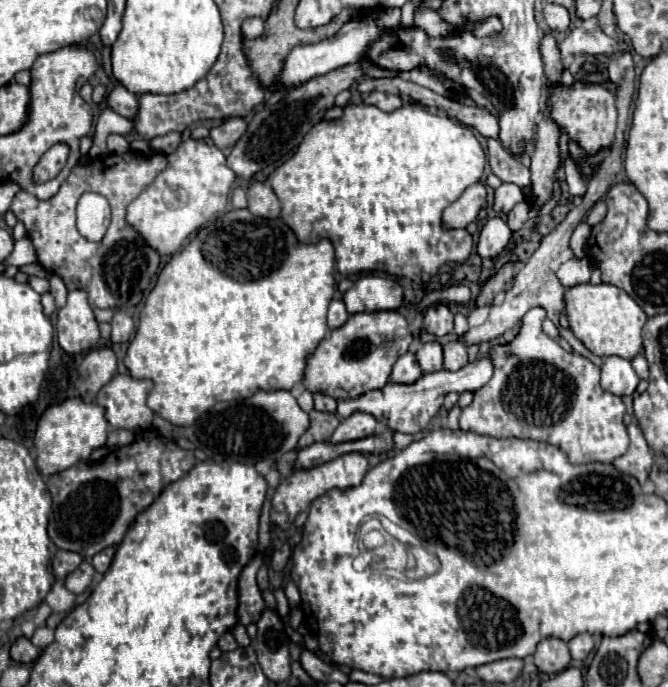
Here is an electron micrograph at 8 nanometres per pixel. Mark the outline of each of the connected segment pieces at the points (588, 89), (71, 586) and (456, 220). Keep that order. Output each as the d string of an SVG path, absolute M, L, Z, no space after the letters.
M576 81L572 87L560 85L560 89L552 89L546 93L552 97L552 105L556 105L556 121L560 121L560 129L568 133L570 139L580 141L580 145L588 153L596 153L598 149L610 149L616 133L616 97L612 91L596 85Z
M84 561L84 563L80 563L80 565L66 577L64 585L66 585L68 591L72 591L72 593L78 595L78 593L84 593L84 591L90 587L92 577L94 577L94 567L92 567L88 561Z
M476 183L468 187L458 201L454 201L450 207L442 213L442 225L444 229L466 229L468 223L478 219L478 211L486 199L486 187L482 183Z

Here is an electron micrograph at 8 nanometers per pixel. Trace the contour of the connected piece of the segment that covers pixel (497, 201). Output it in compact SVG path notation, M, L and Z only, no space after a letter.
M502 183L496 191L494 191L494 205L492 209L500 215L506 215L516 203L524 201L524 193L518 185L514 183Z

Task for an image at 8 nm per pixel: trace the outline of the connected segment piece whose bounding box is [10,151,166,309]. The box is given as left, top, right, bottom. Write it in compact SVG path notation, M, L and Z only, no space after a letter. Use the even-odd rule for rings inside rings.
M112 153L86 165L76 165L68 179L62 183L60 191L48 201L38 201L32 193L18 191L10 211L26 225L28 237L36 249L38 263L50 273L62 277L70 291L84 289L88 293L90 305L98 309L128 309L140 301L142 289L158 271L160 257L124 221L124 215L128 203L136 199L146 185L150 185L150 181L156 177L156 173L160 173L160 169L164 169L164 165L166 157L162 153ZM88 191L104 195L112 207L112 223L104 239L98 243L86 241L76 229L76 203Z

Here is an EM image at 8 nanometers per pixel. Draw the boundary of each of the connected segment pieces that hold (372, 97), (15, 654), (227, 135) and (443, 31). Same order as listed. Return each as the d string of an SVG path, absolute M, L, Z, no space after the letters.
M372 91L372 93L368 93L362 103L374 105L374 107L378 107L378 109L382 109L382 111L392 111L392 109L398 109L400 105L404 105L404 101L400 101L400 97L388 95L388 93L382 93L382 91Z
M18 637L10 649L10 657L14 661L20 661L20 663L34 663L40 655L40 649L34 647L26 637Z
M232 117L232 119L226 119L222 121L220 125L212 127L210 129L210 139L212 143L218 147L218 149L226 149L226 147L232 147L246 131L246 121L240 119L240 117Z
M434 9L416 11L414 25L424 29L430 37L442 37L442 35L450 35L452 33L452 27L446 21L442 21L438 11L434 11Z

